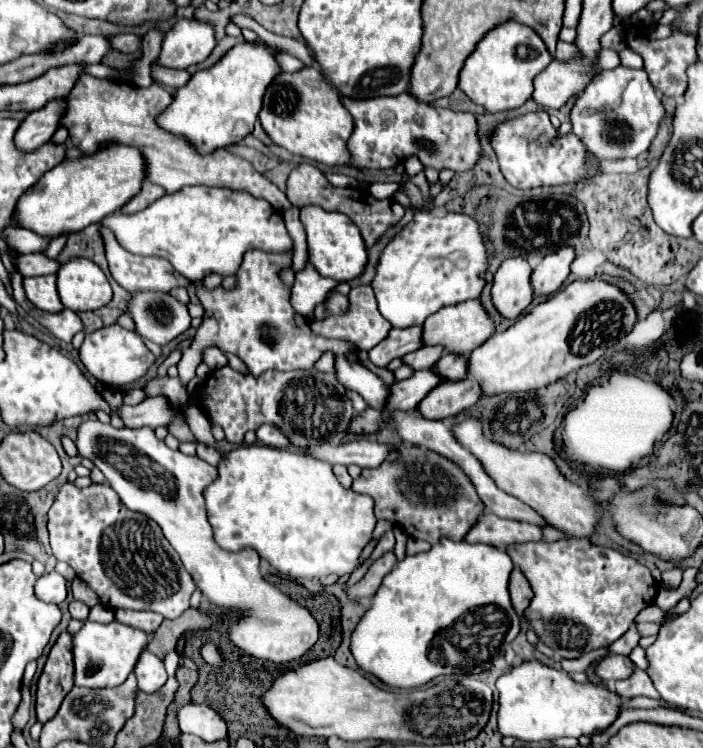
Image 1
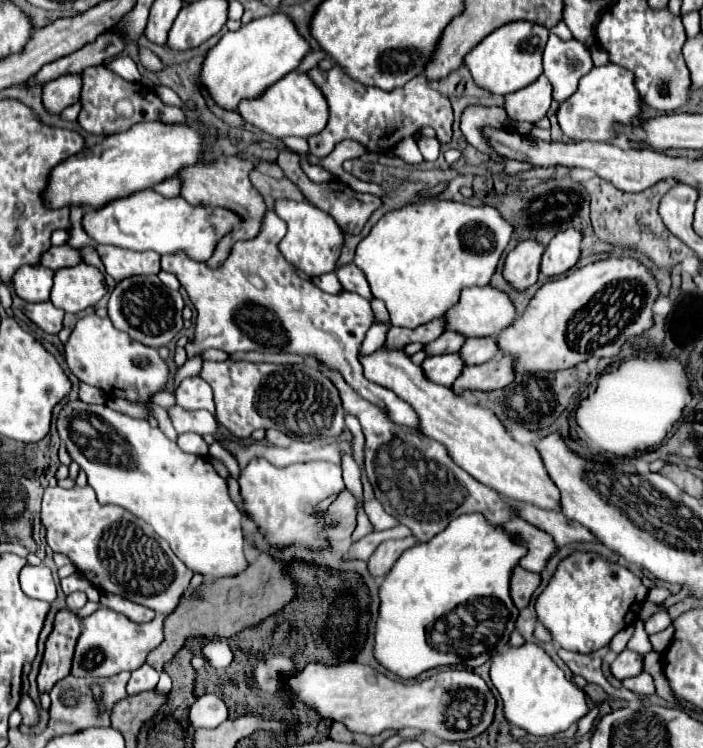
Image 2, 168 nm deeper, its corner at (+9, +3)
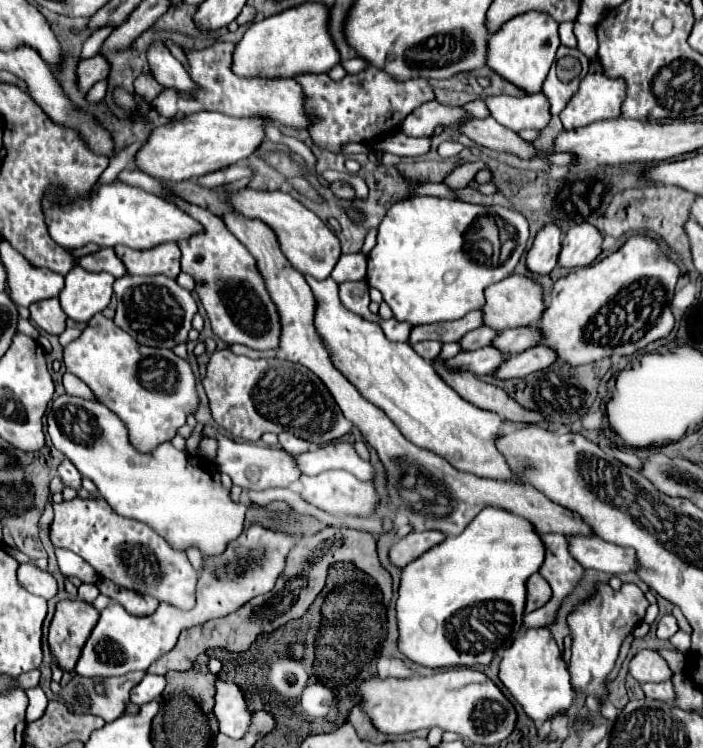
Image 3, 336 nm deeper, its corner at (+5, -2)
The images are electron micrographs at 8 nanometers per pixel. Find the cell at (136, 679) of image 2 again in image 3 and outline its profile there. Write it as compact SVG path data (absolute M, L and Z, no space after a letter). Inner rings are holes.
M145 674L143 680L135 686L135 690L131 690L131 702L133 704L145 704L151 702L153 698L161 696L161 692L165 690L165 676L157 676L157 674Z

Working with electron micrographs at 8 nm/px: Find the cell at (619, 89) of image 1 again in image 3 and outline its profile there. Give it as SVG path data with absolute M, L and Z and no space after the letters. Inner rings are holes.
M587 74L579 86L579 94L559 114L565 130L589 126L597 120L619 118L627 96L623 78L607 78L603 74Z

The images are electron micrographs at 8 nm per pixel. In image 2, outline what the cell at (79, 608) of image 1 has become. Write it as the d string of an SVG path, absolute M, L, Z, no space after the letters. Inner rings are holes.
M75 591L67 597L67 609L69 611L79 611L87 603L87 595L83 591Z

